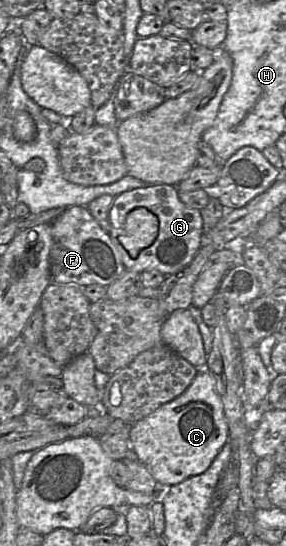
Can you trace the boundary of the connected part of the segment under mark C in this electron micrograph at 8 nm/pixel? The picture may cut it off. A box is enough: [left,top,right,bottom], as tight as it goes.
[129,369,229,489]

